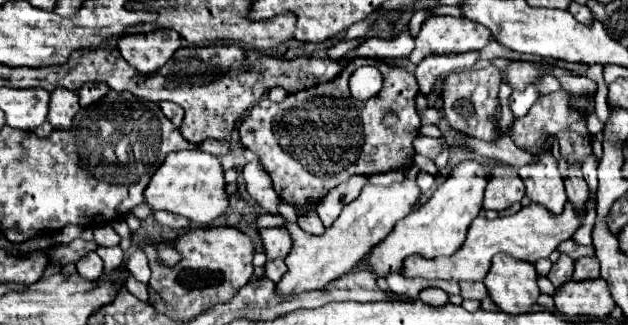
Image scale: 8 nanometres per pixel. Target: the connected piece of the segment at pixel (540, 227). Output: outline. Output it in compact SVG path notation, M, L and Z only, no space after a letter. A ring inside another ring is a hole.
M569 202L565 204L565 212L561 212L561 216L549 216L547 208L541 208L541 204L523 206L519 212L511 216L497 216L493 220L477 216L467 230L463 246L453 256L439 256L439 258L409 256L403 262L405 266L401 270L401 276L425 278L425 280L455 280L455 282L485 280L491 258L495 254L503 252L511 258L535 264L539 258L547 258L557 248L559 242L571 238L577 228L579 228L577 216L573 216L573 208L569 208Z

